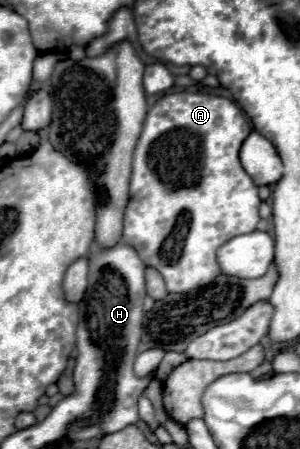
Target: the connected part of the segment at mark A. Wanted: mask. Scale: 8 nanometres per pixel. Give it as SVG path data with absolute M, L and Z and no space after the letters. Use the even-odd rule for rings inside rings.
M180 91L180 93L168 93L162 99L156 101L156 105L148 111L146 123L144 123L144 131L138 139L136 151L134 151L134 163L132 163L132 179L130 179L130 201L126 205L124 211L124 235L122 241L130 247L134 247L140 255L140 259L144 261L146 267L156 269L164 281L166 281L166 289L168 293L190 293L192 289L204 287L206 283L212 283L216 277L222 275L220 265L216 261L216 251L222 243L230 241L236 235L244 235L244 233L252 233L260 221L260 197L258 197L258 187L254 185L254 181L250 179L250 175L242 169L240 161L238 161L238 149L242 145L242 141L246 139L246 135L252 131L252 123L250 119L244 115L244 111L238 107L236 101L220 97L220 95L210 95L210 93L190 93L190 91Z

